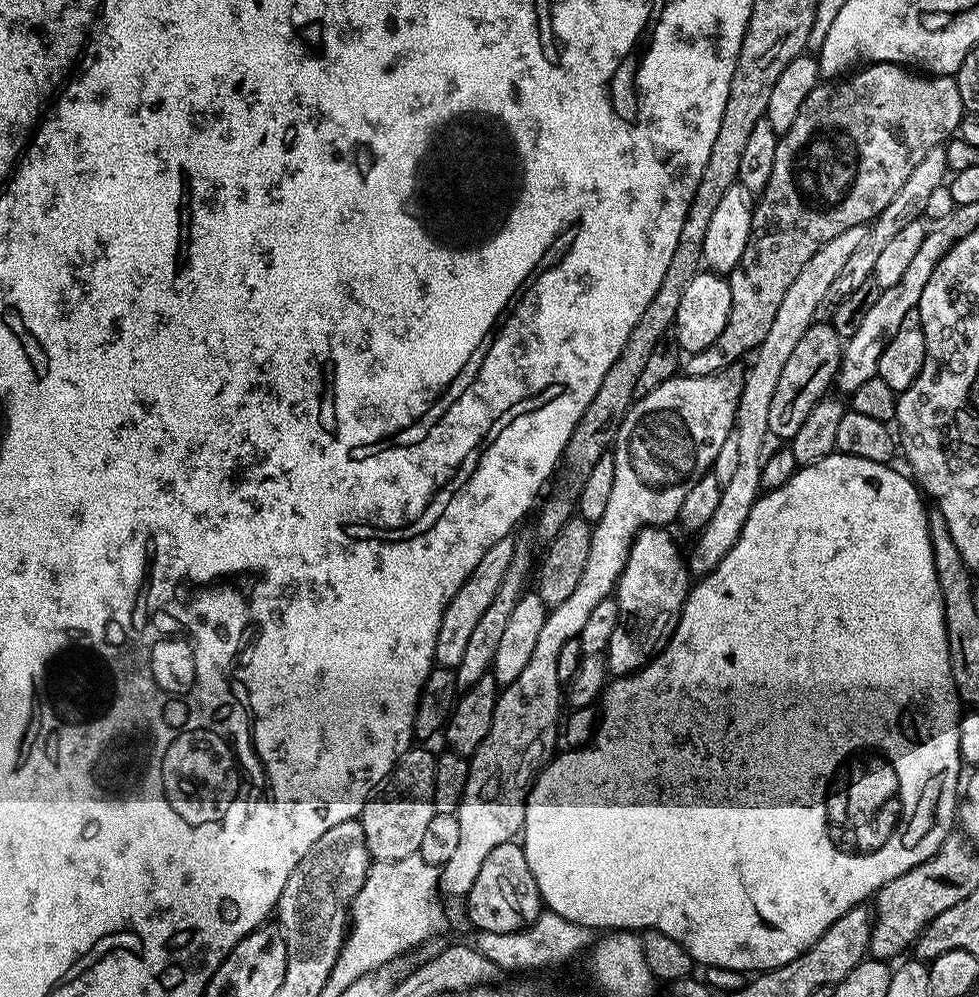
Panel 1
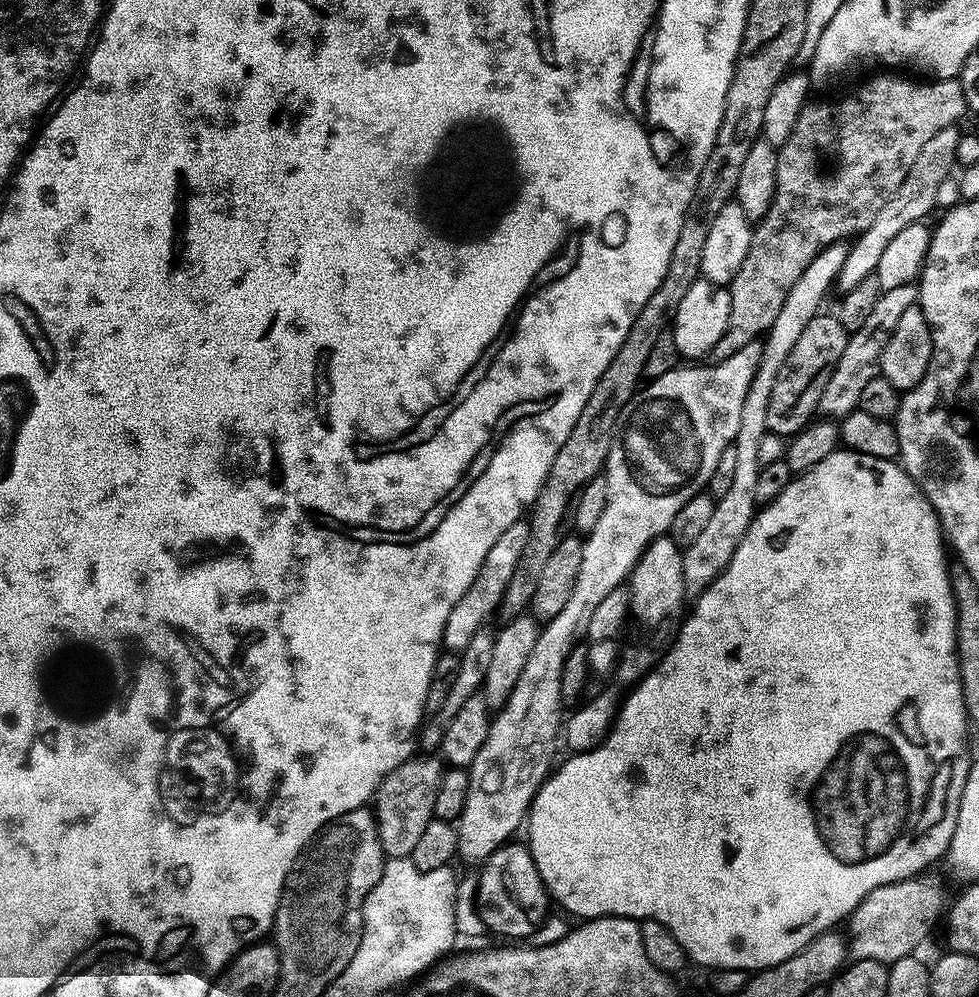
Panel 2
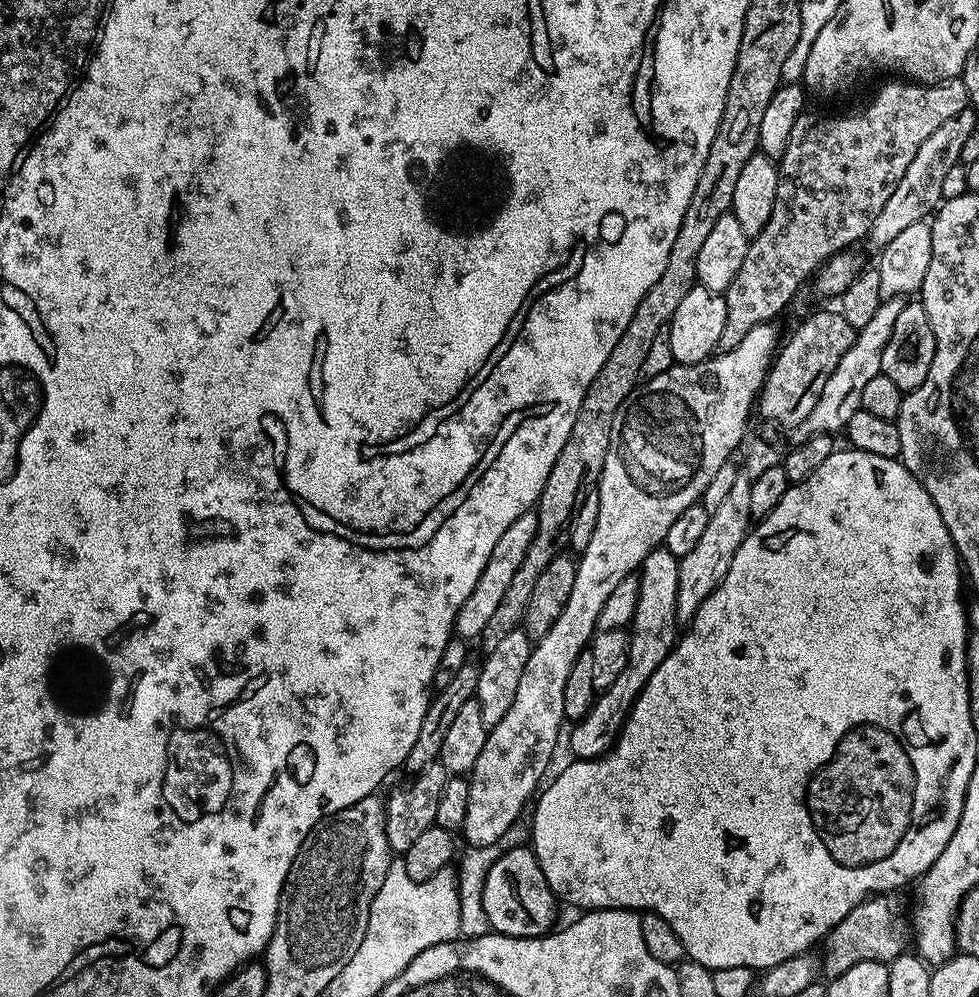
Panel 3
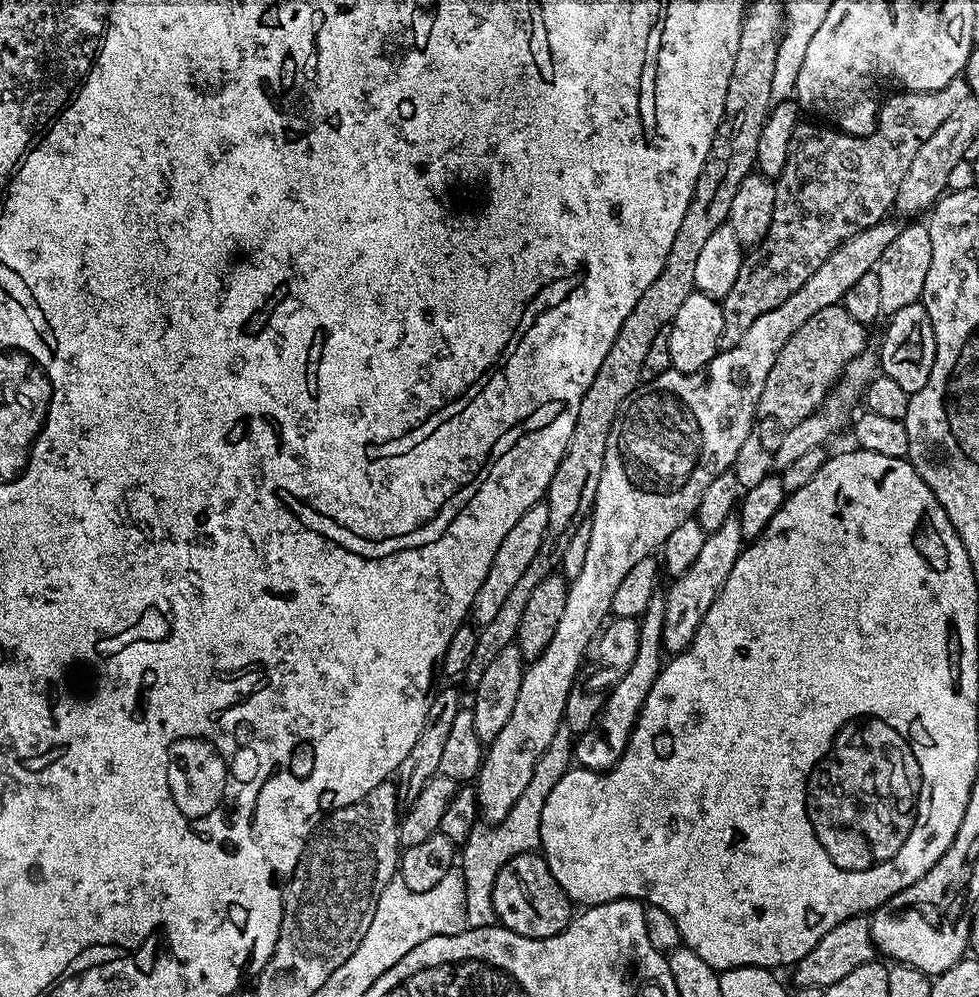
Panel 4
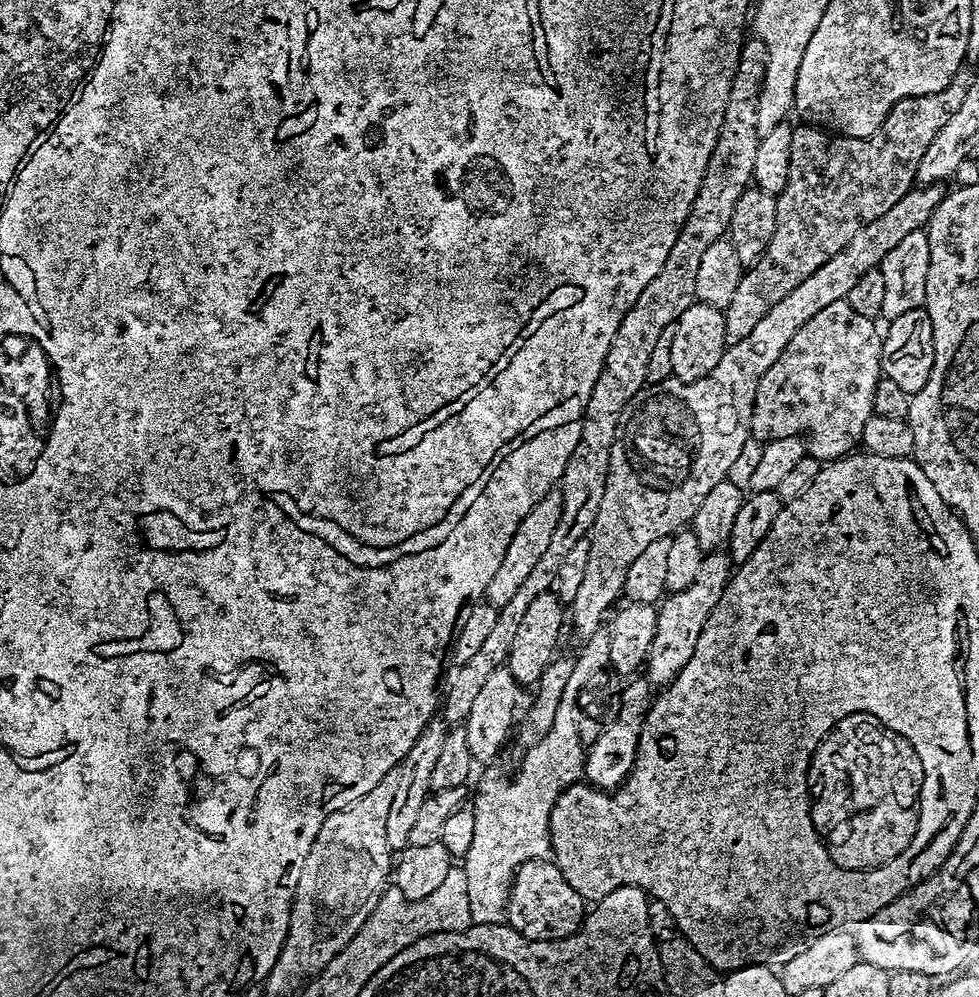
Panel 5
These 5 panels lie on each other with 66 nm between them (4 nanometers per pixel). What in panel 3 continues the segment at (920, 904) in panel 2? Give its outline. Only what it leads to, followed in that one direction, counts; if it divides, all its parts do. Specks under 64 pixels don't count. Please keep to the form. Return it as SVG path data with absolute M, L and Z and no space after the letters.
M877 894L864 900L838 926L828 933L823 941L822 972L828 978L846 974L850 966L858 966L858 962L882 962L891 964L898 957L905 955L910 944L910 924L906 919L906 908L900 905L899 895Z

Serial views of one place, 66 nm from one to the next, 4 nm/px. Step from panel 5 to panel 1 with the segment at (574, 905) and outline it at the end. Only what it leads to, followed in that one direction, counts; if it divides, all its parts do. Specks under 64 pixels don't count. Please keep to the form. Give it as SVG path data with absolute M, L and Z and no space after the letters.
M507 840L490 850L478 878L474 878L474 886L470 886L466 903L473 926L493 936L529 928L540 917L542 901L538 882L534 882L534 874L530 874L530 862L526 862L526 854L519 843Z

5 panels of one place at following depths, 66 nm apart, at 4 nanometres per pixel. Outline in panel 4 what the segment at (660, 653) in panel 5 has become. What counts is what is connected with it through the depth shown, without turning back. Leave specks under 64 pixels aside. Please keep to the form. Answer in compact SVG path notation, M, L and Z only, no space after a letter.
M735 515L726 518L718 530L705 535L698 559L692 563L690 570L686 570L686 574L675 577L668 592L663 593L666 622L662 626L662 642L665 653L684 652L690 646L698 626L702 626L702 618L706 618L706 610L714 606L714 598L718 598L722 586L726 586L726 578L730 578L730 570L734 570L734 562L738 562L745 547L746 541Z

